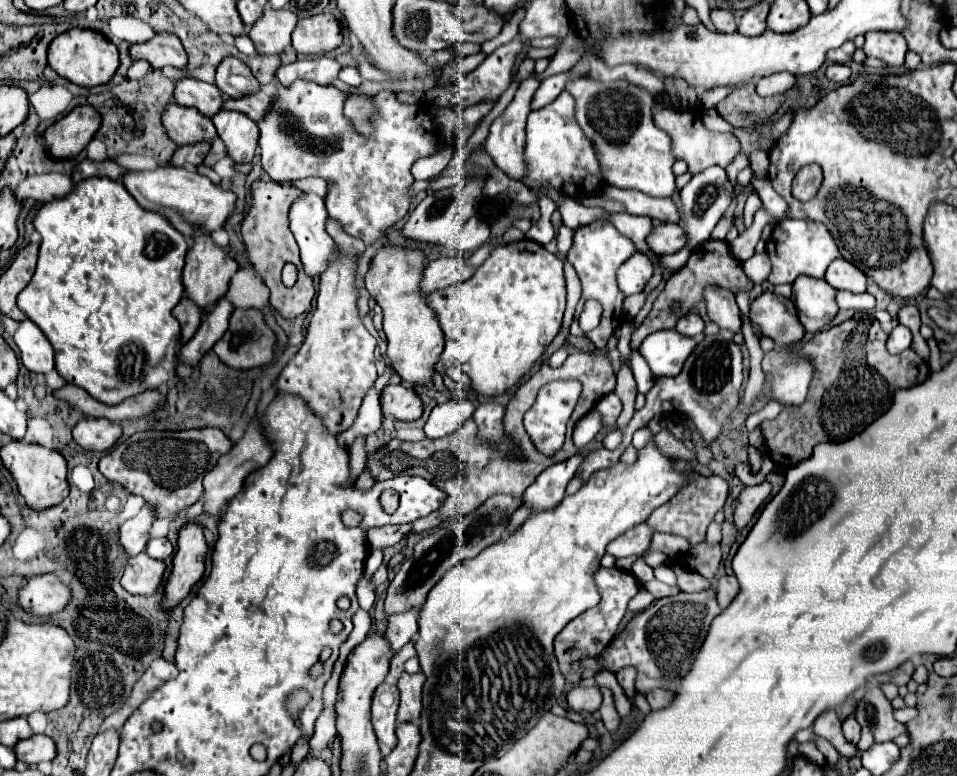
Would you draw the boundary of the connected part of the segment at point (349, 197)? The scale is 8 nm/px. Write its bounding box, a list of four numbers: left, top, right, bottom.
[259,80,442,244]

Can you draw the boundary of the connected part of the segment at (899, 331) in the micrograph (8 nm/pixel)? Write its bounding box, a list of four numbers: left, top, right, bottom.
[887,324,911,354]

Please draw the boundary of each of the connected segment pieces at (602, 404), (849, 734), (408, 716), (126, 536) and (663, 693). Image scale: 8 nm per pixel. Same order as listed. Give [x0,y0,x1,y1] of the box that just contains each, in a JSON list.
[[595,394,621,426],[843,716,861,744],[397,672,425,722],[119,504,157,556],[645,688,673,710]]

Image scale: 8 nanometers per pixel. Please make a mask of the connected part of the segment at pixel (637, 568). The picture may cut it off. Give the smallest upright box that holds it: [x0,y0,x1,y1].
[633,558,653,584]

